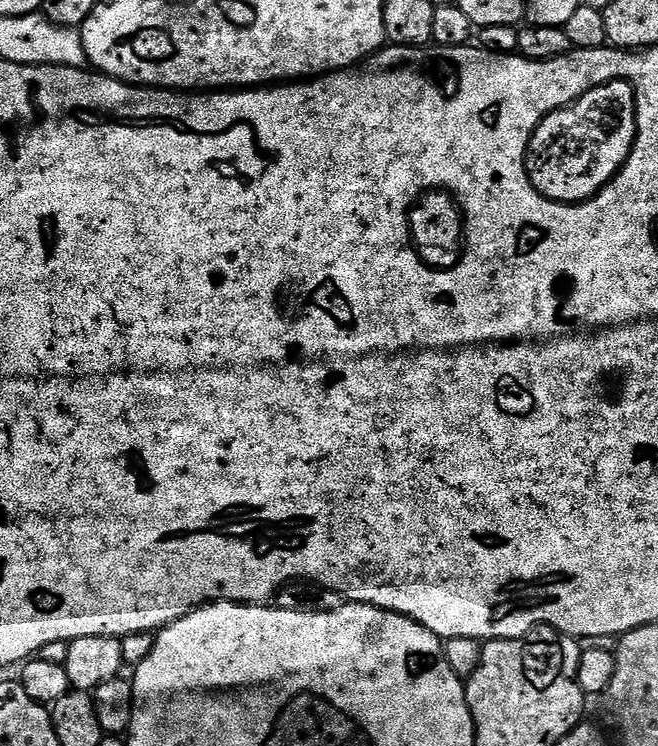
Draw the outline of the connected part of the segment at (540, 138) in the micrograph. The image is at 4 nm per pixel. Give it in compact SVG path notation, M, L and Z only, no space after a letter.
M611 80L595 87L569 107L547 115L535 128L525 160L531 185L559 204L590 200L624 167L636 134L637 104L633 87L624 80Z

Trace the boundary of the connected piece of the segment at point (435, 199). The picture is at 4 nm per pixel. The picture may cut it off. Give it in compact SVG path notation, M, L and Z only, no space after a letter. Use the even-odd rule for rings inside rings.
M444 184L441 188L433 188L431 192L421 194L408 214L408 228L412 231L412 246L418 254L418 262L444 272L453 272L462 267L462 258L468 256L470 246L468 212L456 188L448 188L448 184Z

